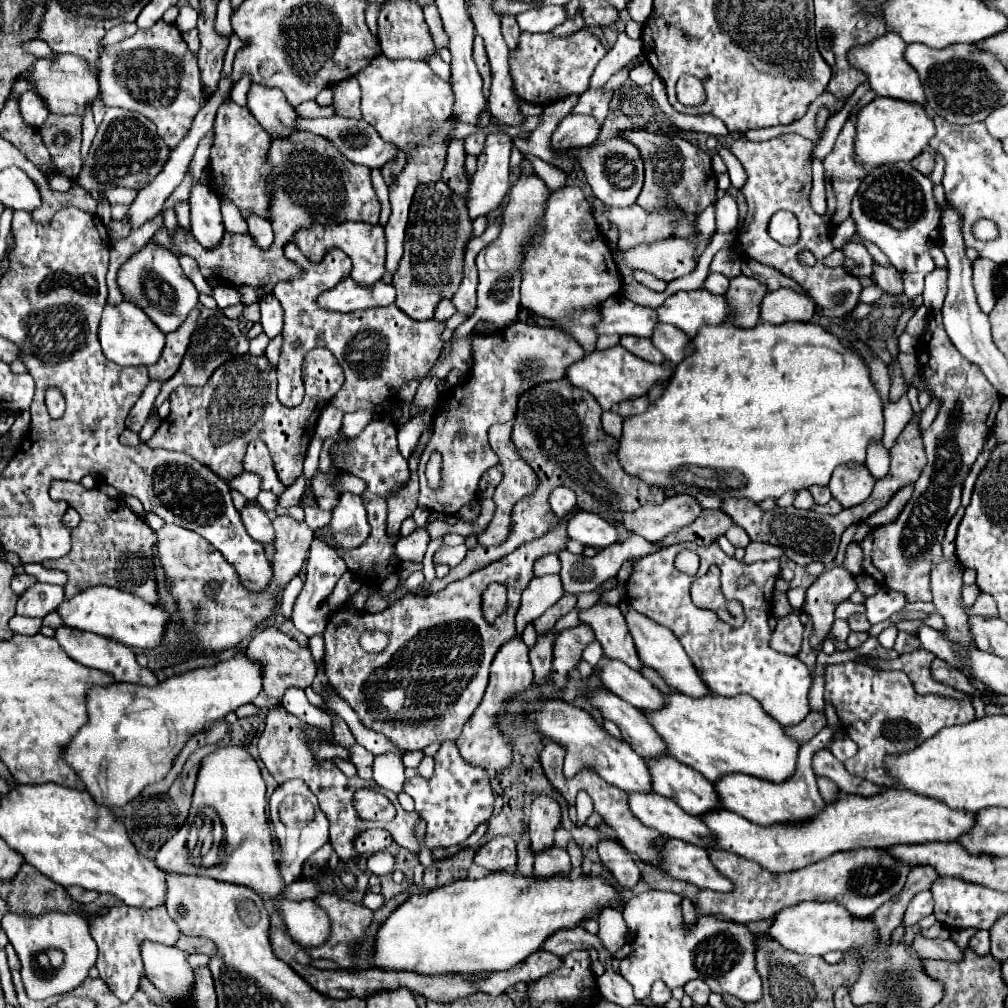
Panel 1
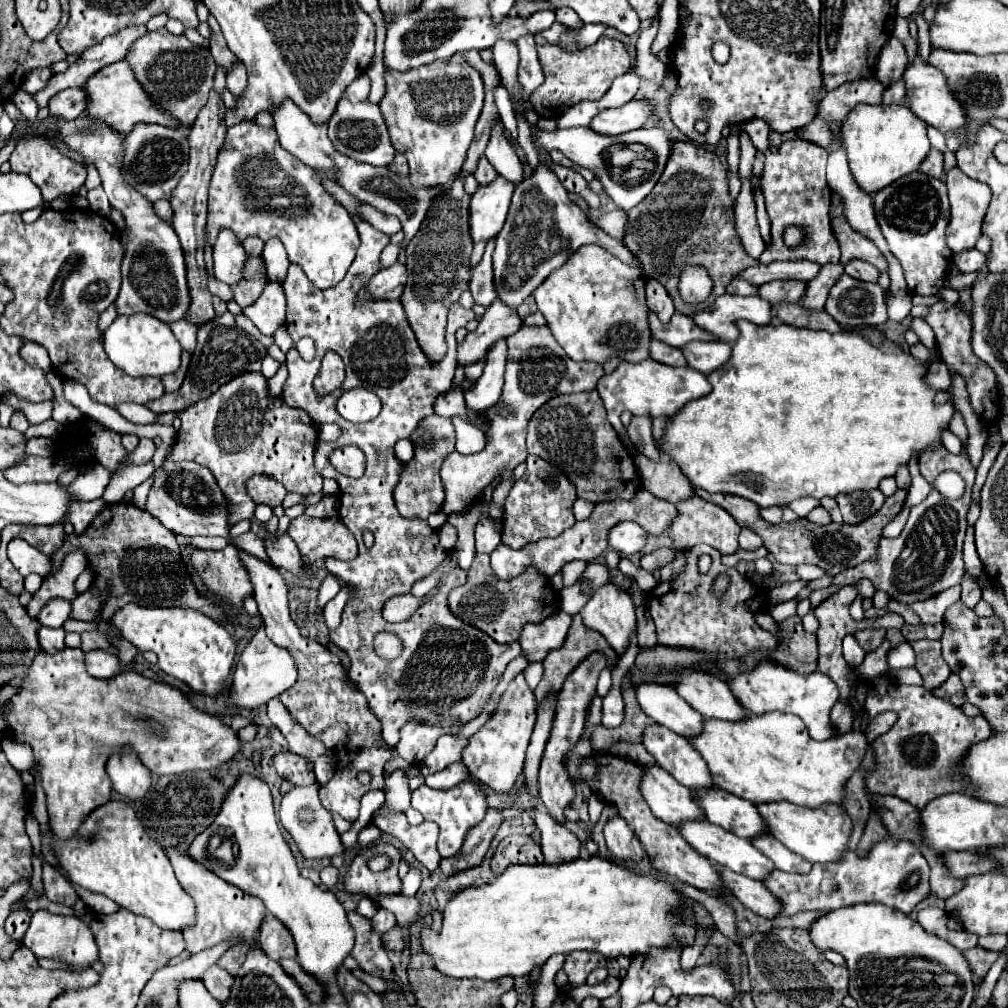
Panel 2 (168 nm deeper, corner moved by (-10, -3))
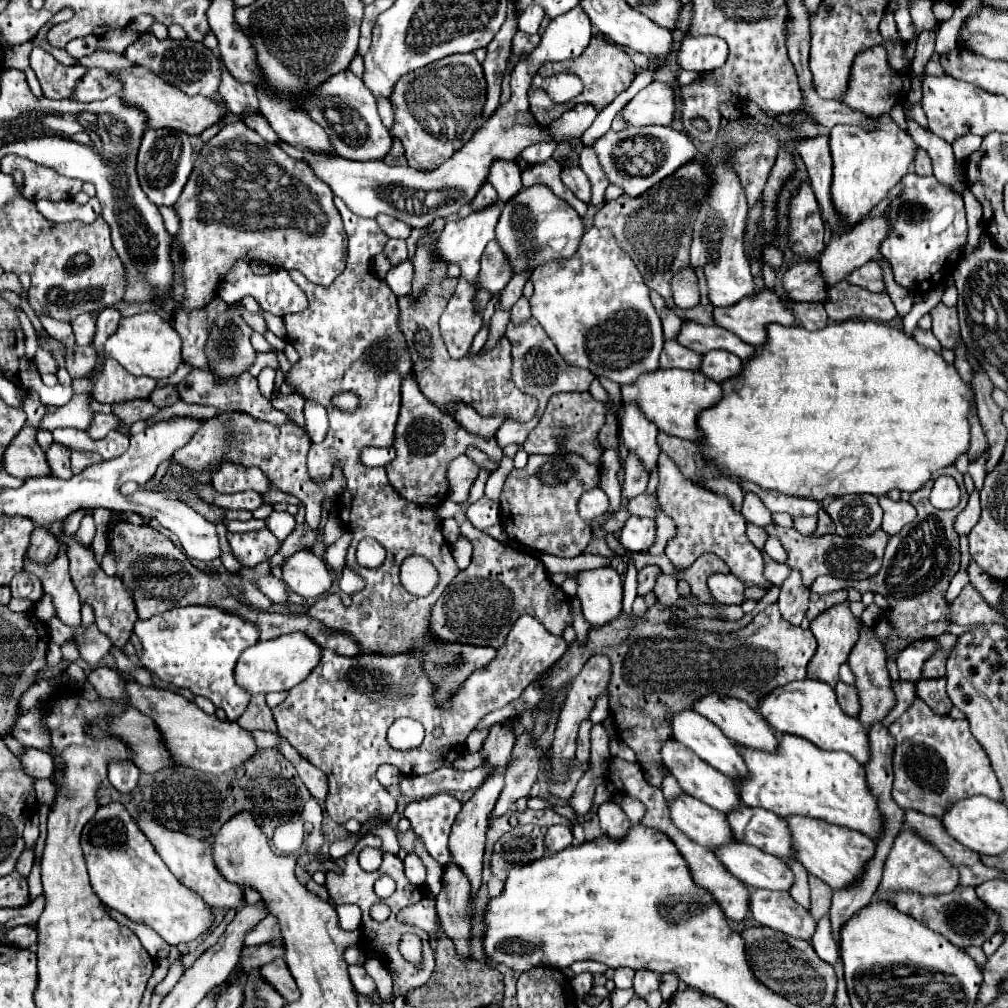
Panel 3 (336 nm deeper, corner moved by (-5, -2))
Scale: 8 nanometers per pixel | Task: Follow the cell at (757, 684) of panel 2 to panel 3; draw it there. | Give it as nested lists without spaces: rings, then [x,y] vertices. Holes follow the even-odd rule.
[[[803,679],[777,687],[769,693],[769,697],[761,697],[759,713],[777,733],[801,735],[827,751],[845,751],[853,755],[861,765],[869,761],[869,737],[865,727],[857,719],[847,717],[841,711],[835,699],[835,689],[829,683],[817,679]]]

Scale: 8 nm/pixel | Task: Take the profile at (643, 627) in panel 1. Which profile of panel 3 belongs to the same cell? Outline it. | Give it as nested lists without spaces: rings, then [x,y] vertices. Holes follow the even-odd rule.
[[[709,693],[695,699],[693,709],[713,721],[733,743],[755,749],[775,749],[777,739],[771,725],[745,701]]]

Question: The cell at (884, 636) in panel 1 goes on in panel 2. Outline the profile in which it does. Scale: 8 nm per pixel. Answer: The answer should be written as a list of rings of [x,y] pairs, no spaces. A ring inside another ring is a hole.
[[[908,642],[896,646],[888,654],[888,664],[890,668],[910,668],[916,664],[916,654]]]

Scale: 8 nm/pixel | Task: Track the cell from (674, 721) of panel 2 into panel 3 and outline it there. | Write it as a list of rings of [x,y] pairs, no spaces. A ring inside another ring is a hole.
[[[693,709],[679,711],[671,717],[673,739],[693,749],[701,759],[719,769],[731,779],[745,773],[745,763],[737,753],[733,741],[729,741],[709,719]]]

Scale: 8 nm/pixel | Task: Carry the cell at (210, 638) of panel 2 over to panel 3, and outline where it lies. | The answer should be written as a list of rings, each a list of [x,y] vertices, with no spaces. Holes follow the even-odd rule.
[[[189,605],[169,609],[145,621],[137,619],[133,633],[143,645],[141,665],[163,683],[207,697],[217,709],[227,713],[229,721],[235,721],[249,705],[251,695],[235,685],[233,669],[239,655],[257,643],[257,627],[253,623],[215,607]]]

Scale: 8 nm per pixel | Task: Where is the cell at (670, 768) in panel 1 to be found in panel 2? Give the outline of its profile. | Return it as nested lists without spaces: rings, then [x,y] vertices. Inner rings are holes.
[[[706,788],[702,792],[694,790],[694,796],[712,824],[748,840],[768,834],[768,824],[760,818],[756,804],[734,798],[734,794],[726,794],[718,788]]]

